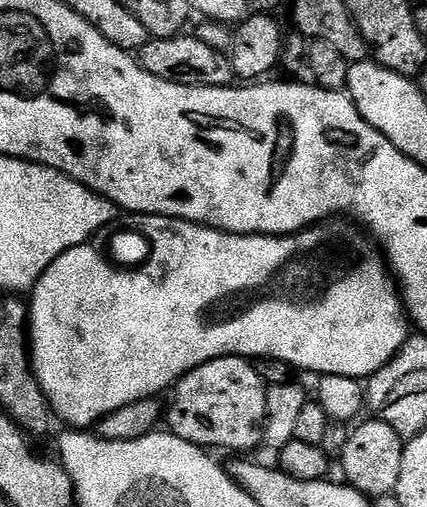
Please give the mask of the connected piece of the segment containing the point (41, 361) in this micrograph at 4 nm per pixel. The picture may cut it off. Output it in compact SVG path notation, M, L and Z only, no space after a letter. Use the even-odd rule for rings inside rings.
M129 215L124 218L126 221L121 222L121 219L115 219L113 222L98 231L97 236L92 241L80 245L79 247L71 247L71 251L67 251L63 255L59 255L55 259L55 263L51 263L51 267L47 267L47 271L40 277L31 290L31 298L33 297L33 305L28 306L29 310L29 355L31 358L31 364L33 366L33 373L37 377L39 387L45 393L45 399L50 410L54 409L57 412L57 417L61 421L66 421L66 426L72 427L77 431L89 431L96 426L98 421L101 421L107 415L111 415L111 411L119 411L119 407L127 407L131 403L139 403L146 399L156 398L157 393L161 393L170 390L177 381L183 375L190 373L195 367L199 367L203 363L207 363L211 359L219 359L220 357L244 357L246 359L256 359L258 357L270 357L271 359L279 359L283 363L292 365L294 370L301 371L306 369L307 372L313 373L312 375L325 374L327 376L347 376L356 379L368 379L373 374L383 368L391 358L393 358L397 352L405 346L405 338L407 336L407 314L404 304L401 299L401 294L395 284L394 278L391 276L389 266L382 254L379 252L378 246L374 244L372 240L352 220L349 219L326 219L318 224L309 226L308 229L301 230L300 233L289 233L286 237L258 237L257 235L247 235L246 237L242 233L223 233L220 229L208 229L206 225L197 225L193 221L181 221L177 217L154 217L152 215ZM113 233L117 233L117 237L121 240L121 253L125 257L145 257L145 265L129 265L126 269L116 269L115 266L109 262L108 253L113 249Z

